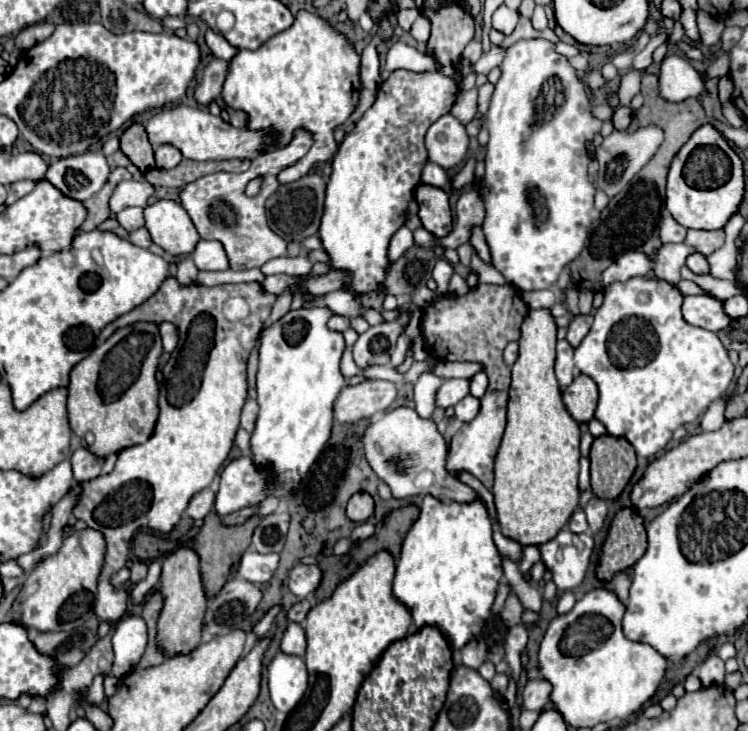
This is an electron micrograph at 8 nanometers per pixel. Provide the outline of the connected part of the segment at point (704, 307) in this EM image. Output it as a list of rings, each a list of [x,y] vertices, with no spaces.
[[[708,293],[684,297],[682,315],[684,315],[686,323],[702,327],[702,329],[708,329],[708,331],[720,331],[722,327],[726,327],[732,321],[722,311],[720,299],[708,295]]]

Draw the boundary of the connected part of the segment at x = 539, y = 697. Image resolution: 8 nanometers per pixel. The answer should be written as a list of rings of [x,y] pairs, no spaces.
[[[544,679],[528,681],[522,691],[522,707],[528,711],[542,711],[544,705],[548,705],[548,695],[552,687]]]

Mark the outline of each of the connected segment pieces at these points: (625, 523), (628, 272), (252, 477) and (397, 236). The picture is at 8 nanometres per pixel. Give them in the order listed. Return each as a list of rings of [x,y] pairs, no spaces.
[[[626,507],[620,509],[608,529],[608,537],[600,549],[596,577],[610,581],[614,575],[632,567],[646,551],[646,529],[640,515]]]
[[[628,251],[624,255],[620,255],[604,273],[602,273],[602,289],[594,295],[594,307],[598,309],[602,299],[604,299],[604,289],[614,283],[614,281],[628,281],[630,277],[636,275],[646,275],[652,267],[652,261],[638,253],[638,251]]]
[[[238,457],[230,461],[222,471],[214,511],[224,517],[242,507],[260,503],[266,495],[270,495],[270,491],[266,491],[262,475],[254,471],[254,463],[250,463],[250,457]]]
[[[404,225],[400,227],[396,233],[394,233],[394,239],[390,241],[390,261],[398,259],[398,255],[404,255],[404,251],[414,245],[414,239],[412,239],[412,231]]]

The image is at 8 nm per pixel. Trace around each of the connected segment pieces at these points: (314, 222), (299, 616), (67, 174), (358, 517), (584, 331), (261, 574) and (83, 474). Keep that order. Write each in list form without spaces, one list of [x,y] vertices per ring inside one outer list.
[[[308,173],[298,181],[280,185],[280,189],[274,195],[270,195],[266,201],[268,223],[272,231],[282,235],[286,241],[298,241],[298,243],[302,243],[302,239],[306,239],[308,235],[314,235],[318,231],[318,223],[322,217],[324,189],[326,181],[318,173]]]
[[[306,599],[294,603],[292,609],[288,611],[288,621],[302,621],[302,619],[308,615],[310,609],[312,609],[312,605],[310,605]]]
[[[86,151],[64,159],[52,159],[44,181],[52,183],[64,197],[84,201],[98,193],[108,179],[108,163],[100,151]]]
[[[356,493],[346,507],[346,515],[354,523],[364,523],[374,513],[374,501],[368,493]]]
[[[584,315],[572,317],[572,321],[570,321],[570,325],[568,325],[566,341],[576,349],[576,347],[582,343],[582,339],[588,335],[590,327],[592,327],[592,317],[590,317],[590,315],[586,315],[586,317],[584,317]]]
[[[246,551],[242,555],[238,575],[244,579],[250,579],[252,583],[266,583],[274,575],[278,567],[278,559],[280,559],[278,555],[270,555],[270,553],[262,555],[256,551]]]
[[[78,447],[72,457],[72,471],[74,471],[74,479],[76,481],[90,481],[90,479],[96,479],[102,469],[104,469],[104,463],[106,459],[104,457],[98,457],[94,455],[92,451],[88,451],[86,447]]]

